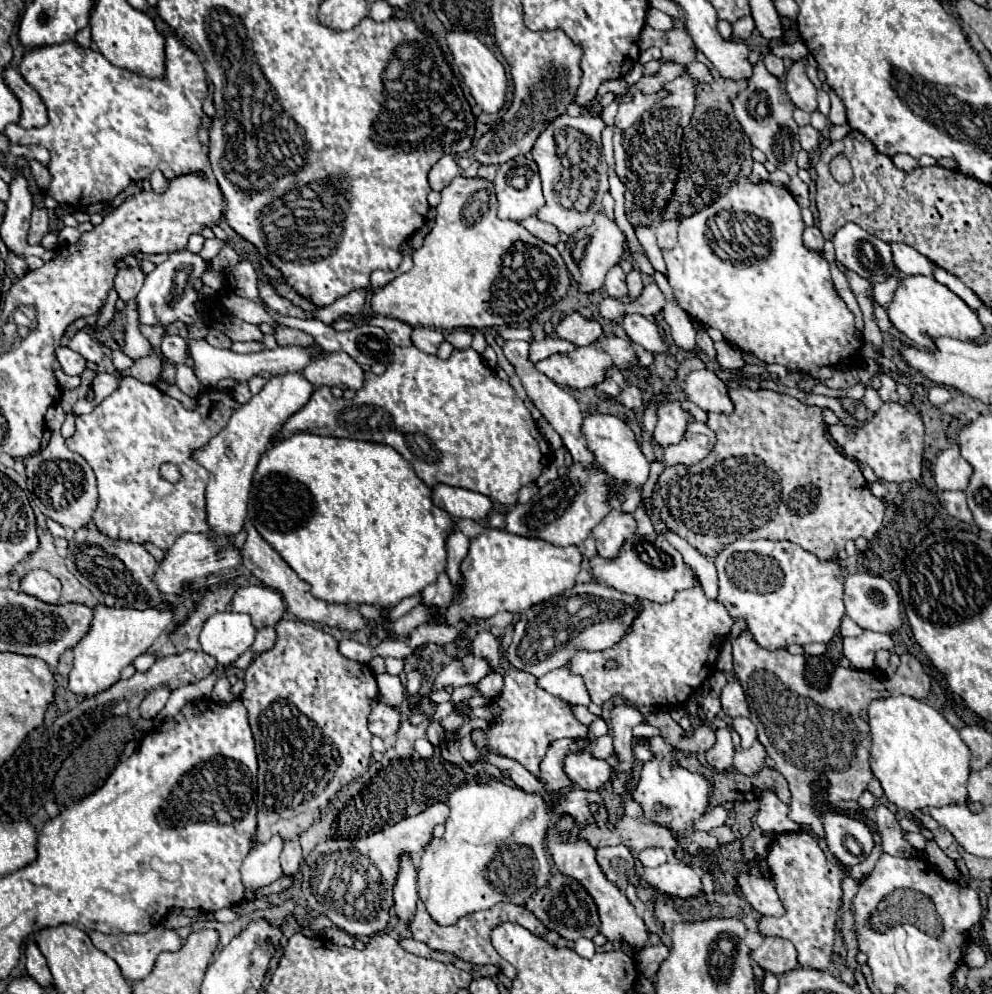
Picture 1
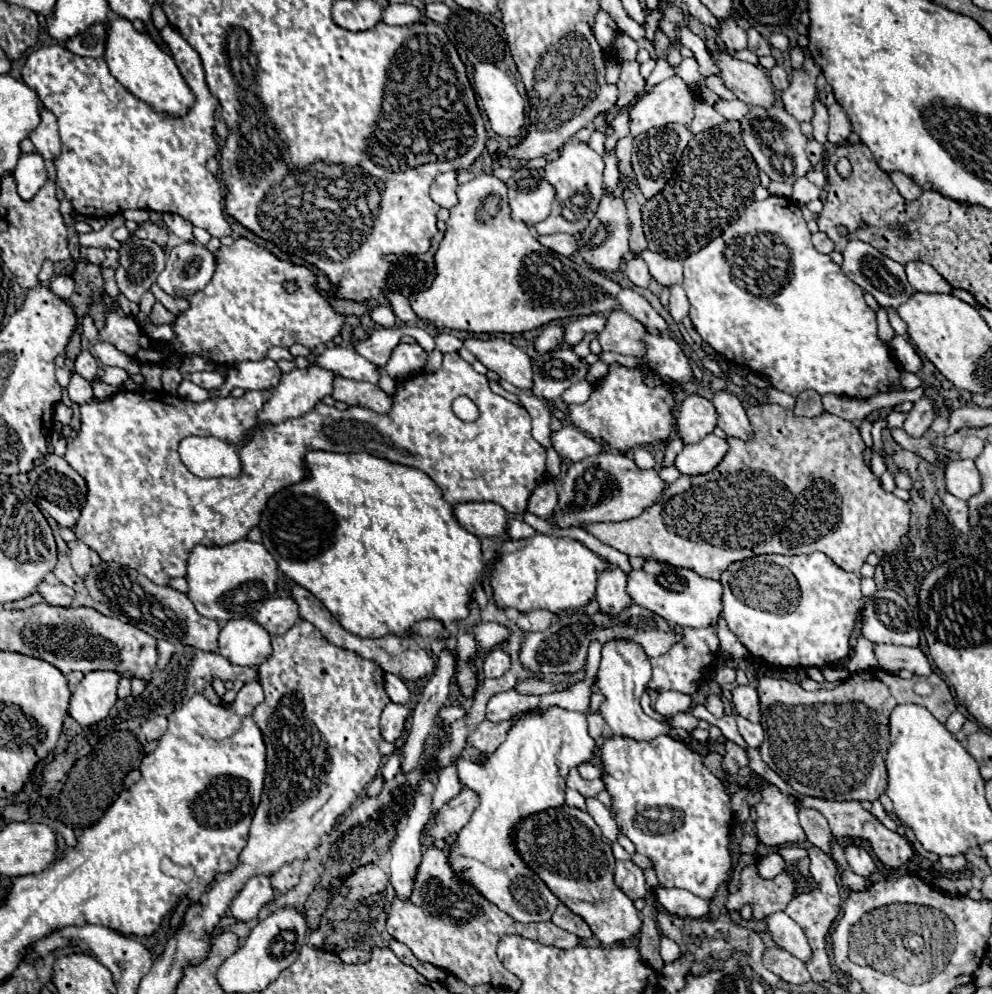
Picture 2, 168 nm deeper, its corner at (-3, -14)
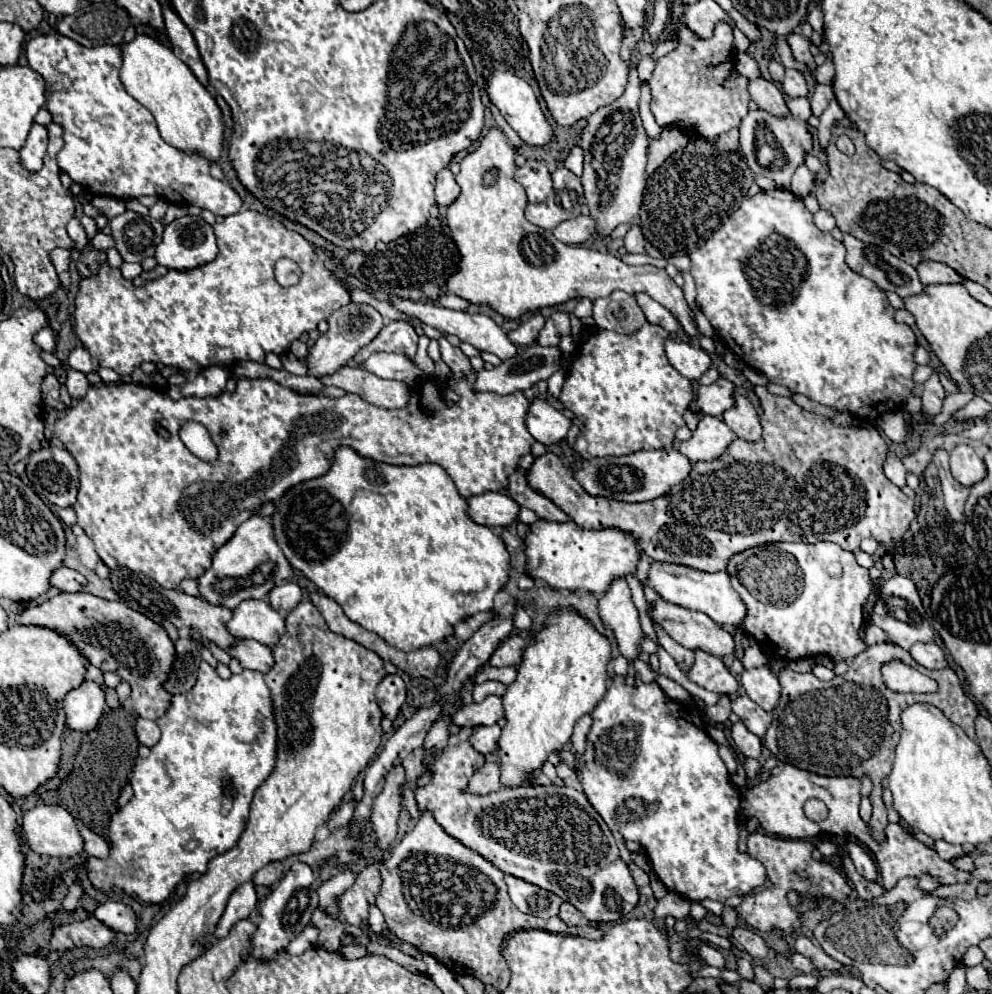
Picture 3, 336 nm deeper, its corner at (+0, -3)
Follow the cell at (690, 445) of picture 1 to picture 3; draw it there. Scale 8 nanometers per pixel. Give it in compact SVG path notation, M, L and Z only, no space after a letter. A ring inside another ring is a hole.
M703 416L697 424L697 430L687 442L679 444L679 452L689 456L693 462L709 462L719 458L729 442L735 438L735 432L719 418Z

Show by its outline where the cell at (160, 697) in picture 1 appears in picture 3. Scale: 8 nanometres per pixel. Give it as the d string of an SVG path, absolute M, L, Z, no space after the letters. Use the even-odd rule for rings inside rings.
M139 718L137 720L137 726L135 726L135 732L137 732L139 742L145 744L145 746L153 746L159 740L159 726L157 726L155 720Z

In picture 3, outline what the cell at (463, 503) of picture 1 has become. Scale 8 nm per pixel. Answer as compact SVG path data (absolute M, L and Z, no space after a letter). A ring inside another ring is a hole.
M485 492L467 500L467 514L473 522L495 528L509 526L519 514L519 504L501 492Z

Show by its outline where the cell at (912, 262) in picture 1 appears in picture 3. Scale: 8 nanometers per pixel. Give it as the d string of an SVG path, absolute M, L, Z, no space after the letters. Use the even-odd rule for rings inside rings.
M923 260L917 266L917 274L919 274L921 284L925 284L925 286L929 286L929 284L951 284L951 282L963 282L965 280L947 264L933 262L933 260Z

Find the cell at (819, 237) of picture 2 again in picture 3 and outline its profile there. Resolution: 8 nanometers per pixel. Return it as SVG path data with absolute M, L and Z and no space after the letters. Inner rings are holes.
M819 210L819 212L813 216L813 220L815 220L815 226L821 228L823 232L831 232L831 230L835 228L835 218L833 218L829 212L825 212L825 210Z

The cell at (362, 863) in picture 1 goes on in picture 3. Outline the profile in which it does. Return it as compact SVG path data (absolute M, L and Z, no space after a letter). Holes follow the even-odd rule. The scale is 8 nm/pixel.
M489 754L485 764L481 764L481 768L477 768L477 772L473 772L473 776L467 784L467 792L473 792L477 796L487 796L489 792L497 792L499 788L501 788L499 768L493 760L493 754Z

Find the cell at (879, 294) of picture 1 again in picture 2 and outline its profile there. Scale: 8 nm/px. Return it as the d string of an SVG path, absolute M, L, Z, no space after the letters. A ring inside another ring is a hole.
M888 309L888 317L890 317L890 325L892 325L892 329L896 331L896 335L908 337L908 327L906 327L906 323L898 317L896 309Z

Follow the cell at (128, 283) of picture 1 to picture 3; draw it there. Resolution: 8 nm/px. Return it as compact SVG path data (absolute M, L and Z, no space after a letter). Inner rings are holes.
M135 212L115 216L113 220L109 220L109 226L117 244L115 248L125 262L141 262L143 258L153 256L157 244L161 244L161 236L165 230L159 220Z

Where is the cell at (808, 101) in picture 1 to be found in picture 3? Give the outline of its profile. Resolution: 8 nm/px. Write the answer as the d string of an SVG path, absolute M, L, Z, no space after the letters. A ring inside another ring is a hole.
M787 68L787 76L785 76L785 80L783 80L781 86L783 86L783 92L785 92L789 98L807 96L807 92L809 92L803 74L801 74L799 70L793 70L793 68Z

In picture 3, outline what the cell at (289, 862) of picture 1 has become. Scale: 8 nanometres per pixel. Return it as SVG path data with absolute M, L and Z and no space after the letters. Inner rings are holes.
M269 862L265 868L261 868L255 876L253 882L257 886L273 886L283 878L283 864L281 862Z

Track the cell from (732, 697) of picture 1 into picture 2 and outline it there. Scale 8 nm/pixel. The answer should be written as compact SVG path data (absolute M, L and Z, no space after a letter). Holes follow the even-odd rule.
M738 685L732 691L732 701L740 715L744 715L746 719L752 719L752 723L760 721L762 717L760 699L758 699L758 691L754 685Z

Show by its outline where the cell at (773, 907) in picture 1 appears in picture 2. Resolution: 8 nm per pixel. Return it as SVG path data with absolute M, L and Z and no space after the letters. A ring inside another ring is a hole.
M786 913L770 915L766 919L766 925L768 925L768 933L772 935L772 939L776 941L778 947L782 947L784 951L798 957L804 963L808 963L812 959L812 949L808 951L808 939L806 939L804 931Z

